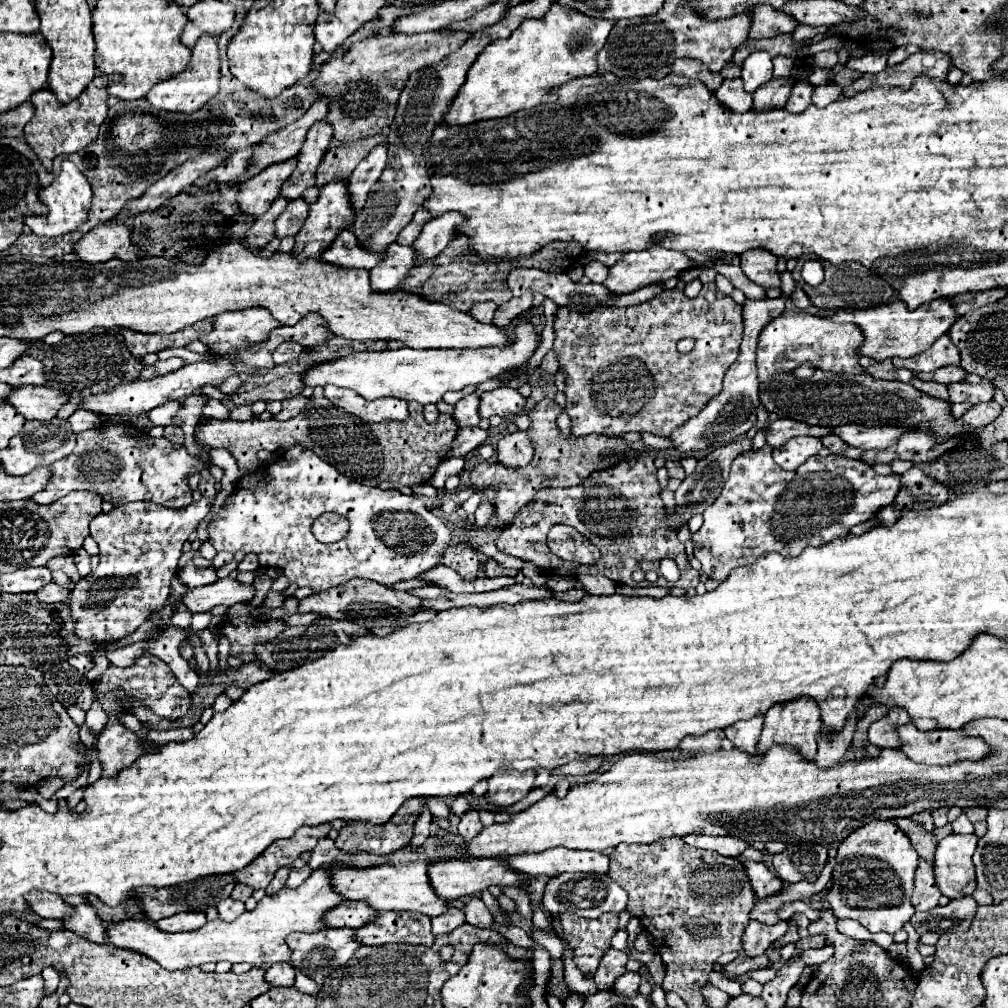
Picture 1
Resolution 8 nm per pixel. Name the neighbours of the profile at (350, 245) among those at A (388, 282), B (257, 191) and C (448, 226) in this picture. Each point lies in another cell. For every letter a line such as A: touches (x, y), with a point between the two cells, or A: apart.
A: touches (378, 263)
B: apart
C: apart

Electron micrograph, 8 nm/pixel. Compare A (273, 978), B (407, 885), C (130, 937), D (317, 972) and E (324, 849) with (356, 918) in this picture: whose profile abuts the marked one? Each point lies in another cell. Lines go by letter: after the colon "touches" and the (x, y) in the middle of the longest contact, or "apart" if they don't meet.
A: apart
B: touches (361, 900)
C: touches (327, 911)
D: touches (339, 927)
E: apart

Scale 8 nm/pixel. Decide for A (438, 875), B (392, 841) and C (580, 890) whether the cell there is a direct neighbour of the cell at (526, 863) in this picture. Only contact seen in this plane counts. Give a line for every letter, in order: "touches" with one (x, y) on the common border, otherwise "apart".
A: touches (522, 872)
B: apart
C: touches (578, 871)

